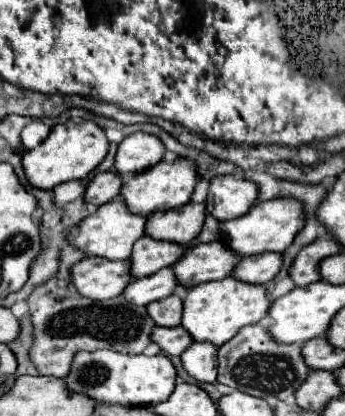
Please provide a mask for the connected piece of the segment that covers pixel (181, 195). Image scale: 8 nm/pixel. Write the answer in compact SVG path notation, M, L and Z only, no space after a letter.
M177 157L173 163L161 161L161 163L157 163L157 167L151 167L147 171L137 173L131 179L127 179L123 189L121 189L121 197L125 199L129 209L139 213L139 215L151 215L157 211L175 209L175 207L181 207L181 205L191 201L197 177L199 177L197 165L191 159Z

